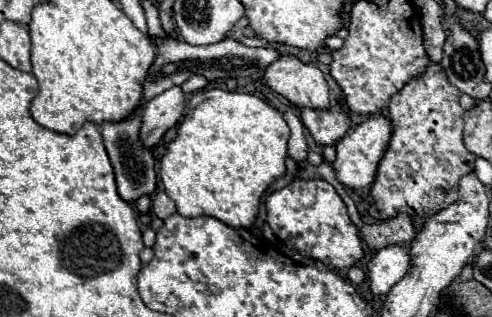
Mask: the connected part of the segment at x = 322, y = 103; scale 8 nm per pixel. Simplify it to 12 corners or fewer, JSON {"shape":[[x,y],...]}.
{"shape":[[282,53],[264,83],[298,107],[330,107],[318,67]]}

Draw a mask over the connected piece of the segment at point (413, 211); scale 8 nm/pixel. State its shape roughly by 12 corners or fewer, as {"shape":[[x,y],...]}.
{"shape":[[440,63],[392,95],[372,217],[430,217],[476,161]]}

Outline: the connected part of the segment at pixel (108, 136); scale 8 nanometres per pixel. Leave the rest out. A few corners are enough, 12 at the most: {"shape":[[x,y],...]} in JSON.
{"shape":[[142,113],[102,123],[118,193],[132,203],[156,189],[156,161],[138,141]]}

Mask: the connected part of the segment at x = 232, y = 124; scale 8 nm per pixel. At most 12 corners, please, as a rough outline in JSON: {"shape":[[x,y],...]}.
{"shape":[[206,89],[160,161],[182,217],[248,229],[290,129],[264,99]]}

